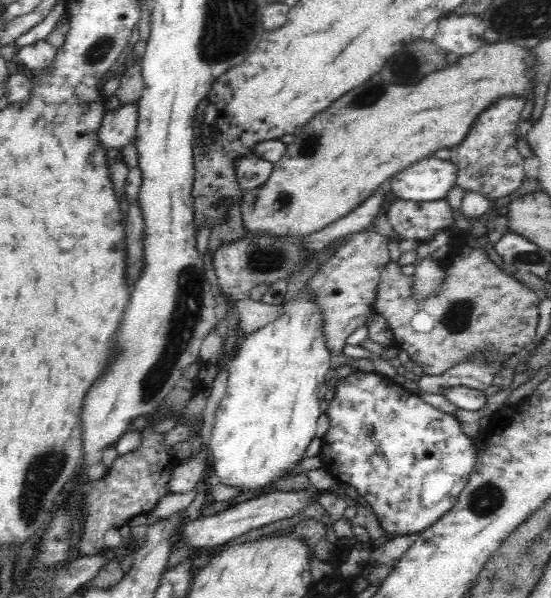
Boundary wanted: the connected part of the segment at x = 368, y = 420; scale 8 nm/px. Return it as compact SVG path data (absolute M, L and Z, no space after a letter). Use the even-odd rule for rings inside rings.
M361 372L348 375L346 378L341 378L336 383L335 393L329 398L328 409L325 413L329 417L330 427L327 433L321 438L322 448L319 454L323 457L322 468L333 475L341 484L348 484L357 489L360 497L365 499L367 504L371 506L371 511L375 514L375 518L377 518L377 522L379 522L379 526L383 530L383 536L387 538L387 541L389 539L393 540L400 535L420 533L432 523L435 523L442 515L445 515L445 512L453 508L455 503L458 503L458 495L468 483L473 467L476 467L479 448L476 446L476 439L469 437L461 429L459 420L453 414L447 414L441 412L439 409L433 408L419 398L419 395L411 394L403 386L396 384L393 378L380 375L377 372Z

